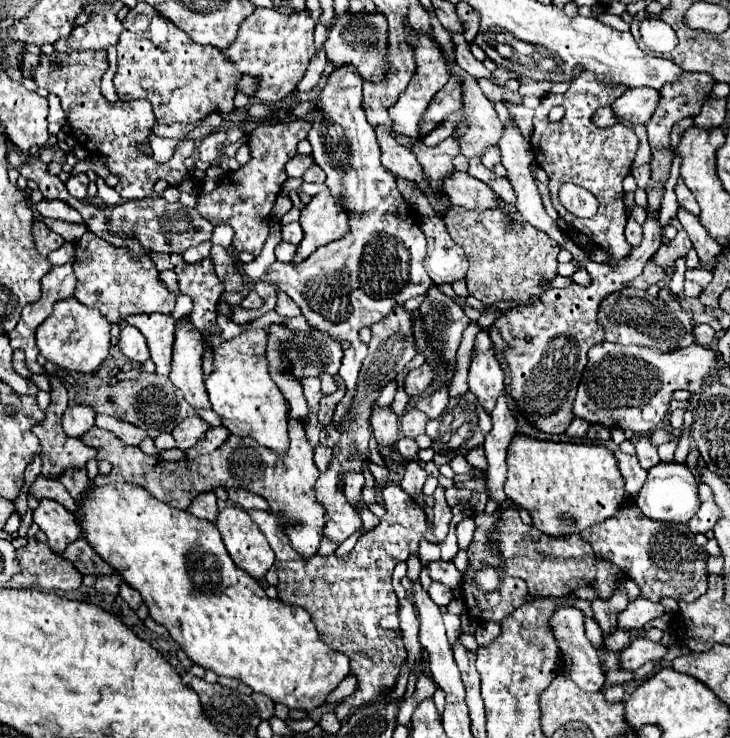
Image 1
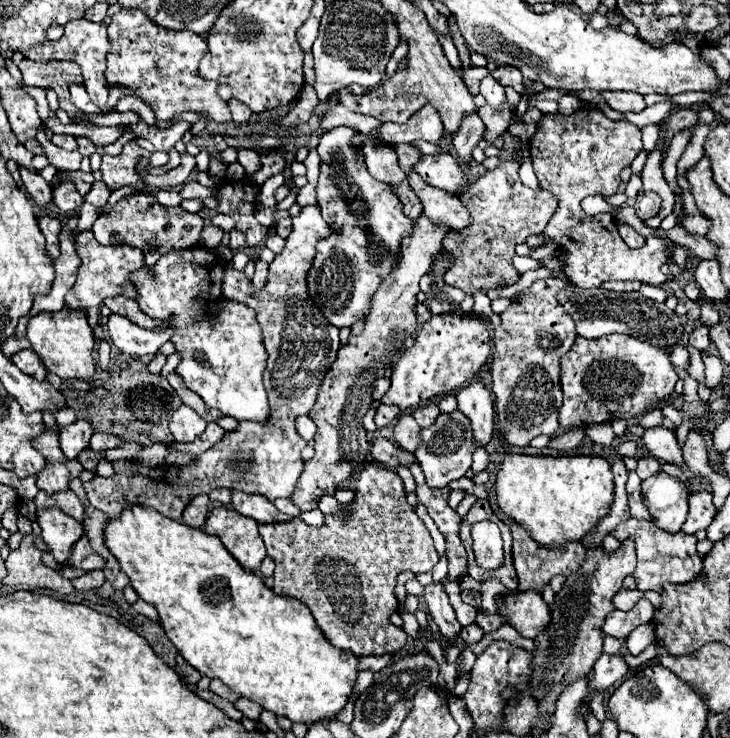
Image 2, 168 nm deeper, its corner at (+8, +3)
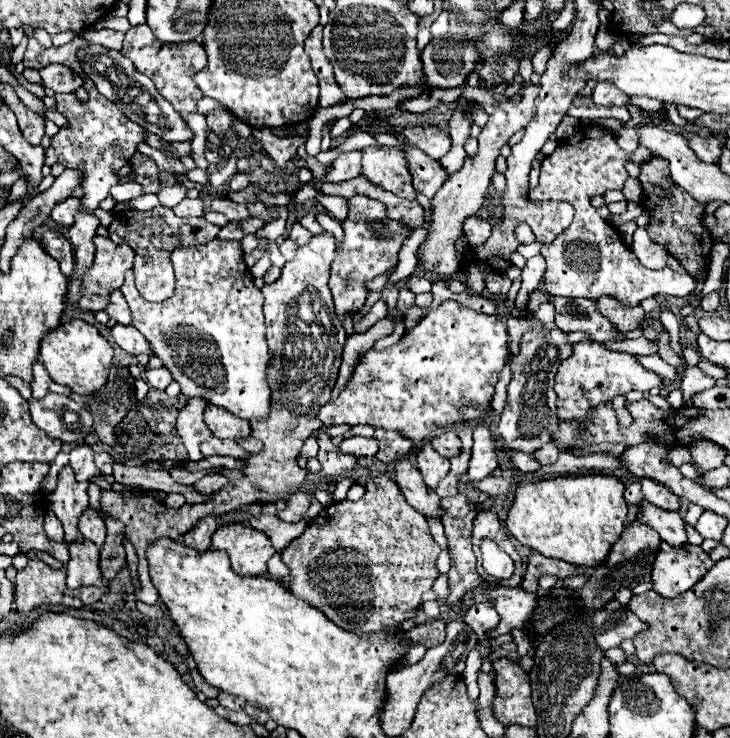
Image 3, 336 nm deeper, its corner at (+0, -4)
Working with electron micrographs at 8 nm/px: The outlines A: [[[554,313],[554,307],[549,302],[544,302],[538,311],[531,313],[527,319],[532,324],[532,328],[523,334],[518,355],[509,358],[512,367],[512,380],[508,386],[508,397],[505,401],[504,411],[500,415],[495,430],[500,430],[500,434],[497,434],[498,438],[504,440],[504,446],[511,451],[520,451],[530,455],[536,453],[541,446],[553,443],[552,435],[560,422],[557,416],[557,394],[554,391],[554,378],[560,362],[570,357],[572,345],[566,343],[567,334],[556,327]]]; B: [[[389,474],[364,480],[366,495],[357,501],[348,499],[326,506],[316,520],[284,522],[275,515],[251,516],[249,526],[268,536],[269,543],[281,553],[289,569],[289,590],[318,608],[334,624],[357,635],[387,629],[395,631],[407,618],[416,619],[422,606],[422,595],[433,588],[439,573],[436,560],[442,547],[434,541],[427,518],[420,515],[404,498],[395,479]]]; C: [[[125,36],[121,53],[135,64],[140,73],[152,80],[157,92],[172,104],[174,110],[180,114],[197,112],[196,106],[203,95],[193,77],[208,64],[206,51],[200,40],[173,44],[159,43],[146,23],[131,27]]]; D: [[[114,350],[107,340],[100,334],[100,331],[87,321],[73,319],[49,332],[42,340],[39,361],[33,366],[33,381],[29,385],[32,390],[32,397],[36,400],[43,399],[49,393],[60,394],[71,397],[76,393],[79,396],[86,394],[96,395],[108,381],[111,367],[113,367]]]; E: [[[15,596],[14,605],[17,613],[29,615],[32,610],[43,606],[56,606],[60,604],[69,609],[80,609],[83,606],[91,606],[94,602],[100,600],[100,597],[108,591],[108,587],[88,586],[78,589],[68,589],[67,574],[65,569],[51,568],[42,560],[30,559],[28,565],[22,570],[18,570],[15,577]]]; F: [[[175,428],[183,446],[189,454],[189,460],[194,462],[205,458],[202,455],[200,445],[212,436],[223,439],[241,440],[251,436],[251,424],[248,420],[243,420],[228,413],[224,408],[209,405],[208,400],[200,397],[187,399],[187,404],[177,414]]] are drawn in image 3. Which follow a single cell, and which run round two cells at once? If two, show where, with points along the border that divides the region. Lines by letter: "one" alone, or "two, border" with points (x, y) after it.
A: one
B: two, border (308, 522), (301, 534), (281, 553)
C: one
D: two, border (39, 360), (47, 373), (55, 381), (66, 385), (73, 392)
E: two, border (67, 587), (62, 591), (67, 595), (76, 596), (83, 605)
F: two, border (208, 404), (204, 411), (204, 420), (213, 435)

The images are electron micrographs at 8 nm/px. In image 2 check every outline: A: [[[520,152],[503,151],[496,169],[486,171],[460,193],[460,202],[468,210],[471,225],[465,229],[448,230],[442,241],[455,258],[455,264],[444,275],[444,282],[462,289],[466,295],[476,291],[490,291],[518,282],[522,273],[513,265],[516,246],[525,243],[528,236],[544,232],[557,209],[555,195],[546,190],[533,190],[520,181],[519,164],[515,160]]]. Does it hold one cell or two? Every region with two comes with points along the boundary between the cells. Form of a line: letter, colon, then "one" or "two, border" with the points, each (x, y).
A: one

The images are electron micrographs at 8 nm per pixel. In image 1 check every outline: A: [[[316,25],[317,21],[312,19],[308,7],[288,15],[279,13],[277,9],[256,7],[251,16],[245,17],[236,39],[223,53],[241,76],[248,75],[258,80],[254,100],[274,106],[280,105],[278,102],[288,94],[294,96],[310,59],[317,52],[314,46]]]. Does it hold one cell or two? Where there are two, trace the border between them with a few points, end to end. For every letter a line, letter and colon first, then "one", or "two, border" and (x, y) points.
A: one

